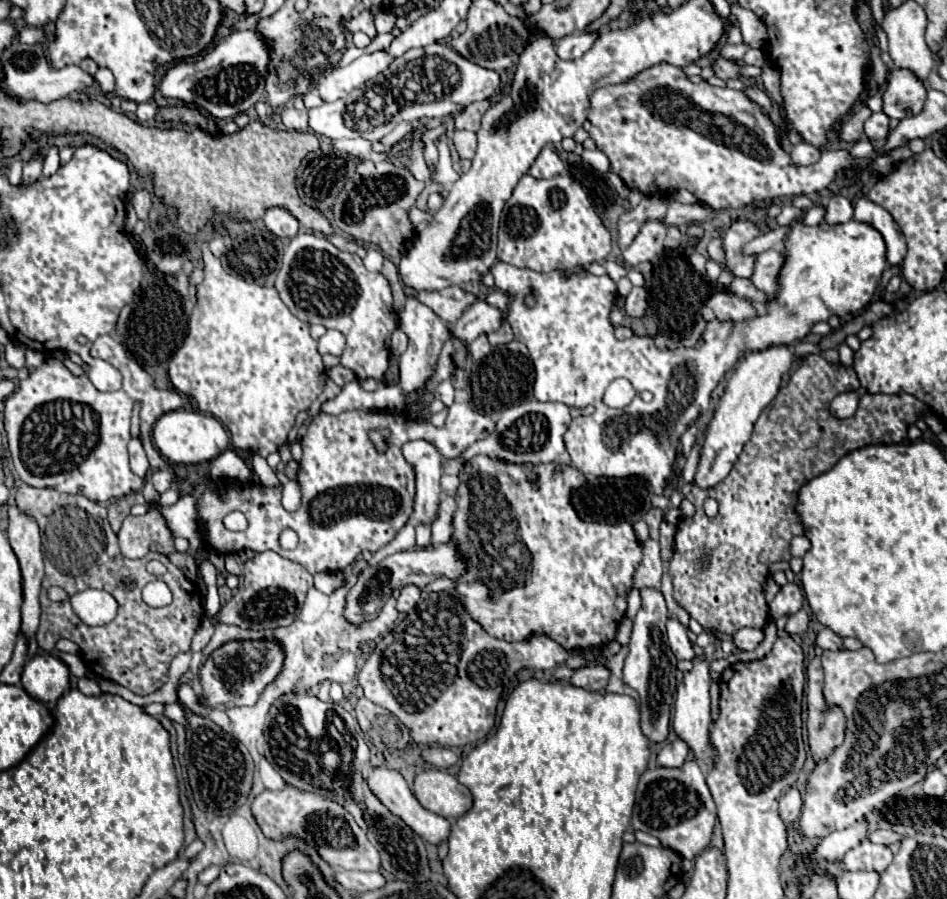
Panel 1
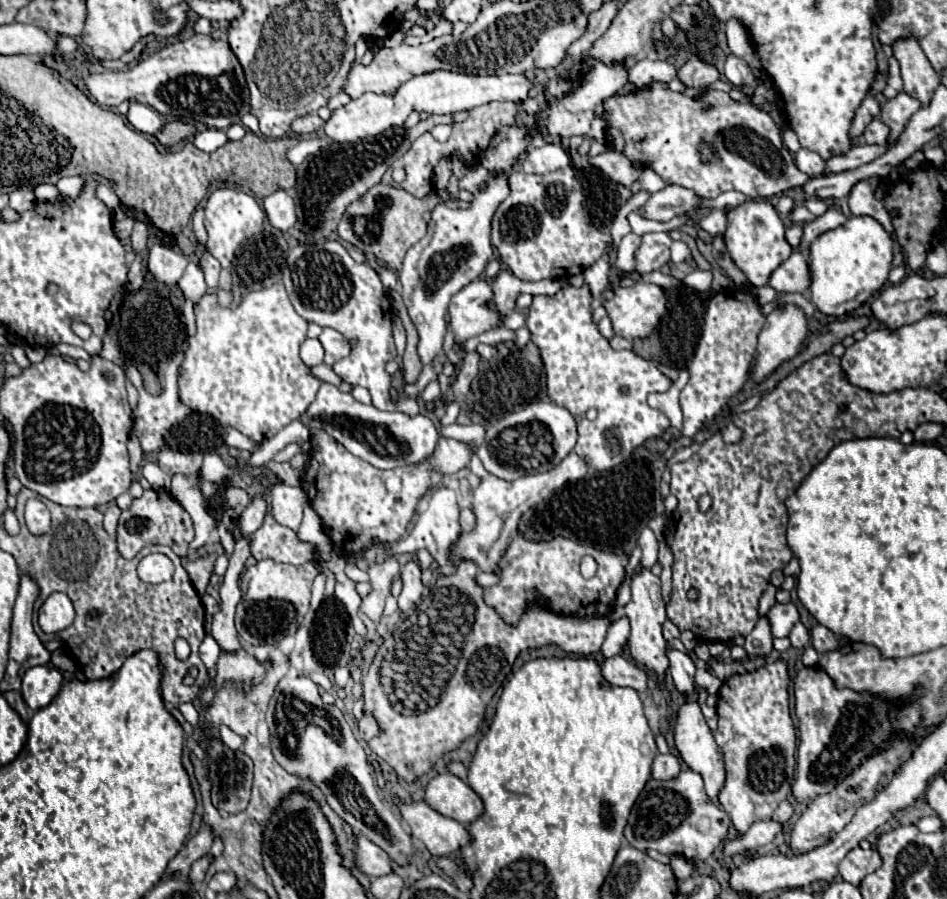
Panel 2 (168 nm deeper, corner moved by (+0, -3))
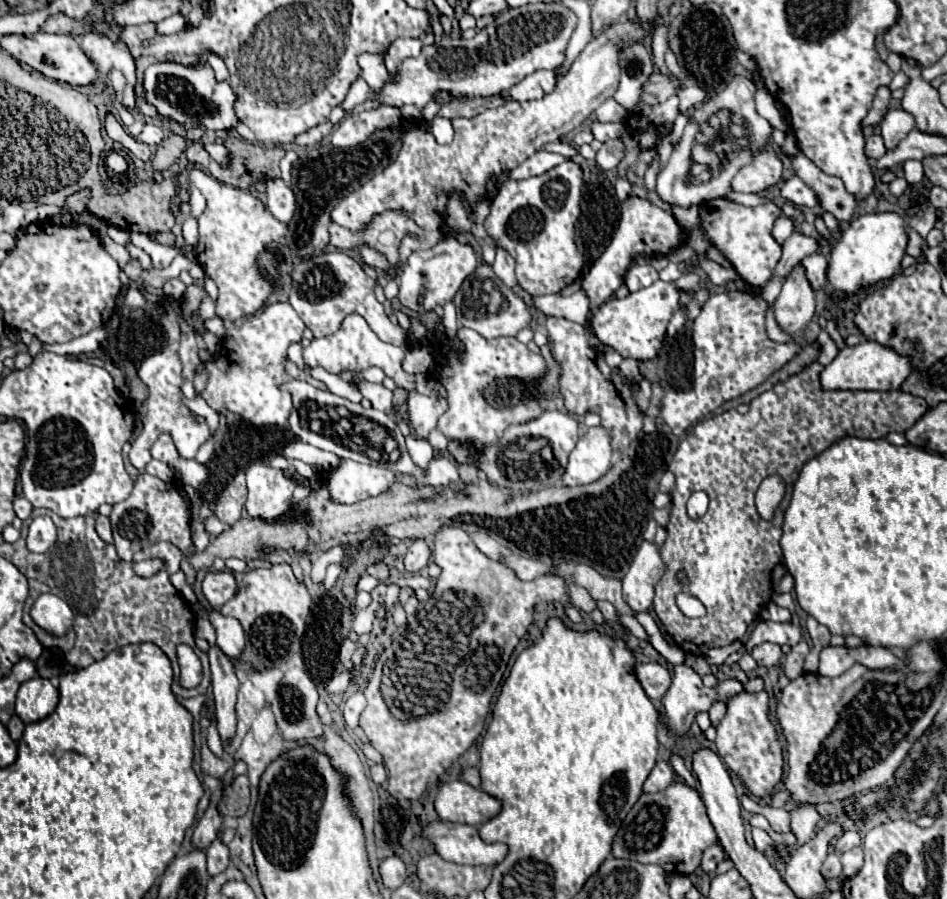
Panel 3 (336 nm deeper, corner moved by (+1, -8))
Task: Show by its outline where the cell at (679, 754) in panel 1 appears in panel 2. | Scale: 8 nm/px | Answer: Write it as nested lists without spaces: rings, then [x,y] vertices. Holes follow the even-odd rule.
[[[657,755],[655,761],[653,761],[653,773],[651,777],[653,779],[671,779],[671,777],[677,777],[681,771],[681,763],[675,755]]]

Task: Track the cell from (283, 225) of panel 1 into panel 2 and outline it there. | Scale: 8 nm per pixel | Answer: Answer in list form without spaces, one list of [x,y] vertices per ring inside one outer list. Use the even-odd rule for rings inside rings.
[[[277,189],[275,193],[267,195],[263,203],[265,203],[265,211],[273,227],[287,231],[291,229],[291,225],[295,225],[295,201],[289,191]]]

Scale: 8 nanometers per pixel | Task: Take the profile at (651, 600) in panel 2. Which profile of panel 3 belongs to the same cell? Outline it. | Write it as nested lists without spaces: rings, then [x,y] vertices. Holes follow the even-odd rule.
[[[642,542],[632,560],[628,574],[622,580],[624,602],[634,612],[650,612],[654,602],[654,586],[664,574],[664,564],[654,542]]]

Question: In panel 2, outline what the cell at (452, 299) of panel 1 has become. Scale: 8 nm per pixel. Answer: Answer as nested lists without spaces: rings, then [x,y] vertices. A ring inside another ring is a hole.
[[[487,279],[471,281],[459,293],[455,293],[449,305],[449,313],[457,343],[481,335],[489,329],[497,329],[505,319],[493,307],[493,289]]]

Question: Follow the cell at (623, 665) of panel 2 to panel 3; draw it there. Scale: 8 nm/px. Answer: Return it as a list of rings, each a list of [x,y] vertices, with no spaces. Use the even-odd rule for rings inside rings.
[[[656,662],[636,664],[634,674],[636,674],[638,682],[642,684],[646,696],[652,702],[658,702],[666,694],[666,690],[670,688],[670,672]]]

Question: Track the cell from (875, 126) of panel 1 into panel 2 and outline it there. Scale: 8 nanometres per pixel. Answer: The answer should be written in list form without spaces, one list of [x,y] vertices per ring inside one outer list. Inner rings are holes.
[[[875,119],[875,121],[871,121],[871,125],[865,129],[863,135],[865,135],[867,145],[883,145],[883,143],[887,143],[889,129],[887,129],[887,125],[883,125],[883,121]]]

